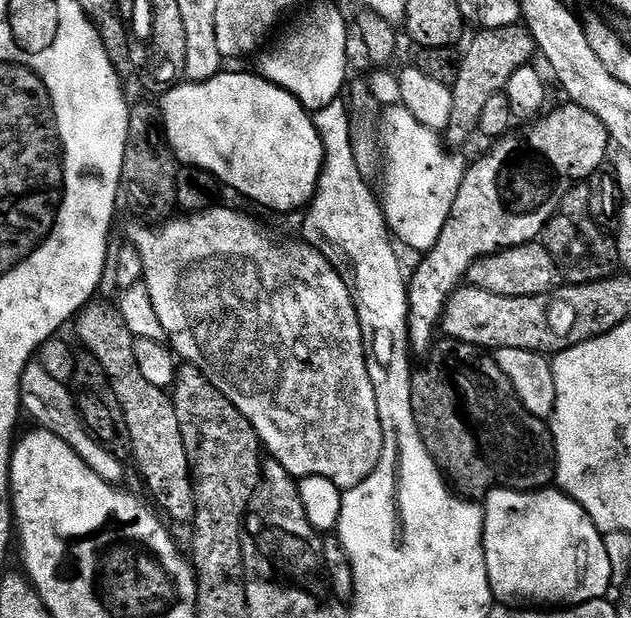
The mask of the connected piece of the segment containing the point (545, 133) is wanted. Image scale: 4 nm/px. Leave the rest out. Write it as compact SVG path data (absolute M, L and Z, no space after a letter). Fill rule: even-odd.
M564 104L564 108L555 108L551 113L548 111L530 125L531 144L535 144L535 148L543 148L543 152L547 152L547 156L551 156L551 160L555 160L555 164L563 168L563 176L569 177L573 182L579 182L591 172L587 164L593 163L595 159L606 158L609 137L605 125L589 110L579 104Z

